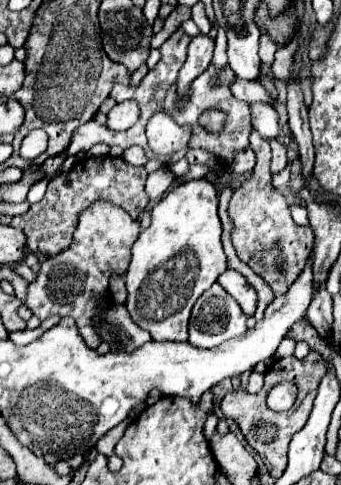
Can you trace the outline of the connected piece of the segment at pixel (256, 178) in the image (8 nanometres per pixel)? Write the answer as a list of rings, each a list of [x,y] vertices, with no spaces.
[[[255,130],[251,134],[251,148],[257,156],[257,164],[229,202],[229,216],[233,220],[231,240],[237,256],[273,288],[275,296],[279,296],[295,282],[301,266],[311,254],[315,236],[311,226],[297,226],[293,222],[285,196],[271,186],[271,146]]]

